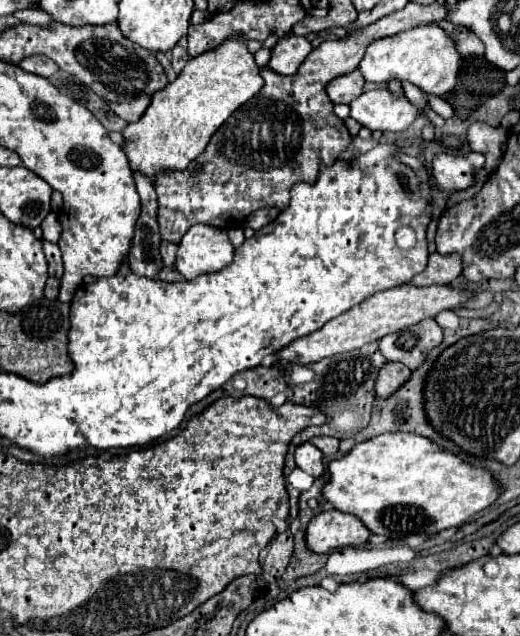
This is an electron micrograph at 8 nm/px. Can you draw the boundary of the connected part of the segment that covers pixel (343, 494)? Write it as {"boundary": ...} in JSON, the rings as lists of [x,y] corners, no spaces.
{"boundary":[[[410,432],[380,434],[376,438],[360,442],[344,458],[330,462],[328,472],[330,482],[324,486],[324,498],[336,510],[358,516],[372,534],[384,534],[392,540],[402,540],[412,534],[434,536],[448,528],[460,528],[468,522],[468,518],[494,504],[502,492],[502,486],[490,470],[472,466],[430,438]]]}

